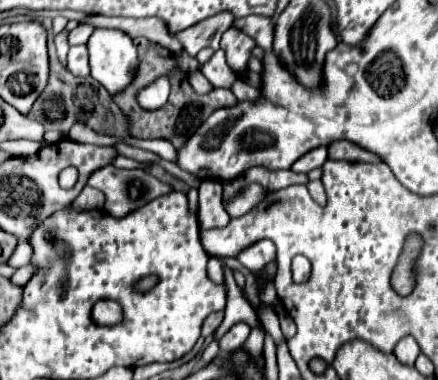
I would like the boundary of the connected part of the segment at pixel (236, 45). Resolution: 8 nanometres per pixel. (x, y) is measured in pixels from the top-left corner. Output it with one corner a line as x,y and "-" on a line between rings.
231,27
223,33
221,37
221,49
227,55
227,65
233,69
233,73
243,73
247,71
249,59
251,59
251,51
255,49
255,41
245,35
243,31

